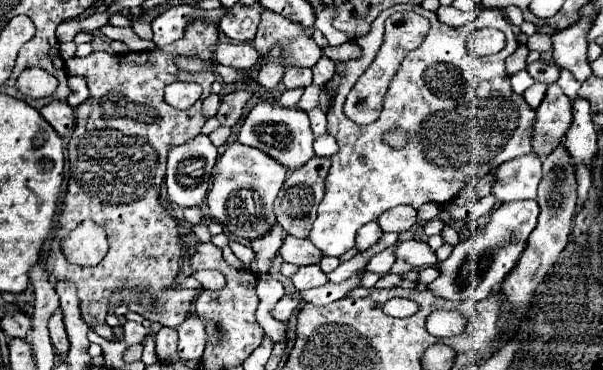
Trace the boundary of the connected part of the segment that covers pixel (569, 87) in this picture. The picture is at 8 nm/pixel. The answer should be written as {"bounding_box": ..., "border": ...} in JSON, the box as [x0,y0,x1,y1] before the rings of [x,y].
{"bounding_box":[556,68,581,99],"border":[[[561,68],[560,76],[556,83],[570,99],[578,98],[578,89],[580,89],[581,83],[576,81],[570,71]]]}

